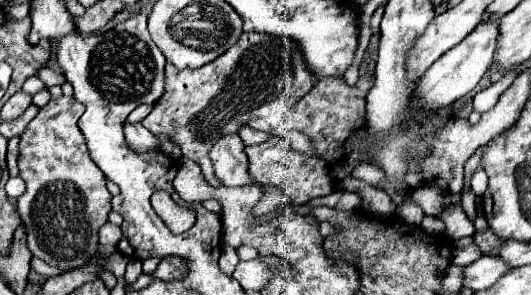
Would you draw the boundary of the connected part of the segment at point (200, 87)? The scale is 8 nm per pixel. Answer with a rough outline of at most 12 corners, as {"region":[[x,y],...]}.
{"region":[[260,32],[202,68],[168,62],[142,124],[222,186],[212,140],[316,84],[296,40]]}

